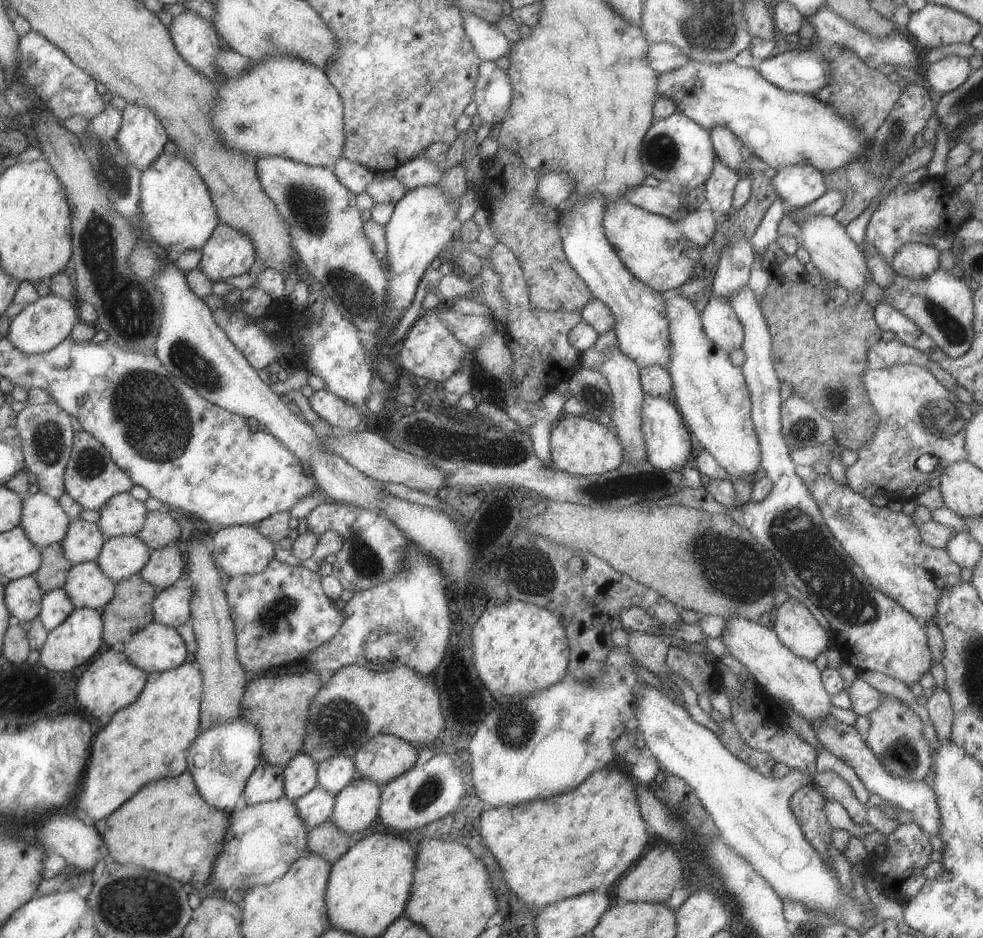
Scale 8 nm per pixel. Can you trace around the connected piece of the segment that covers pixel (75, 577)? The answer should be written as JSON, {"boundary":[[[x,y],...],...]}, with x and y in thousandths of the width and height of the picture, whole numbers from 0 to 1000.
{"boundary":[[[99,599],[72,603],[64,629],[76,648],[105,650],[117,635],[117,620],[105,612]]]}

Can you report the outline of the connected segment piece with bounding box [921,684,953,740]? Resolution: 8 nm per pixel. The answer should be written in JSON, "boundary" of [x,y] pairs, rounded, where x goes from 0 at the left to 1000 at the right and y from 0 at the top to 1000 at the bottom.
{"boundary":[[[951,729],[951,736],[945,744],[937,746],[939,753],[945,759],[945,765],[949,770],[949,776],[953,780],[953,789],[967,789],[967,774],[969,774],[969,755],[967,744],[961,733],[955,733]]]}

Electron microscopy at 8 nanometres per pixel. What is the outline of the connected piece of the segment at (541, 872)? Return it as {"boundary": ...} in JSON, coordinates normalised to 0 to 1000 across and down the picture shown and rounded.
{"boundary":[[[613,819],[603,823],[593,836],[589,836],[589,840],[577,846],[526,859],[497,859],[493,866],[489,866],[489,893],[504,913],[508,925],[512,928],[514,940],[524,951],[524,955],[538,966],[552,968],[595,951],[615,949],[630,934],[634,934],[640,923],[648,919],[662,889],[658,876],[652,870],[644,838],[646,832]]]}

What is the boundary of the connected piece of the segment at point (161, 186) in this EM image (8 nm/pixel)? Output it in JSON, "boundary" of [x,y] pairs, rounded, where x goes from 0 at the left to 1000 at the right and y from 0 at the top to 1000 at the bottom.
{"boundary":[[[164,162],[160,171],[143,183],[141,226],[148,254],[170,264],[176,273],[192,267],[204,267],[223,239],[221,224],[204,186],[180,162]]]}

